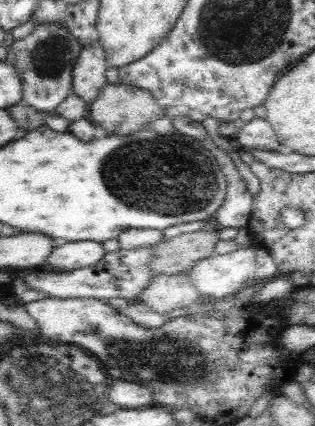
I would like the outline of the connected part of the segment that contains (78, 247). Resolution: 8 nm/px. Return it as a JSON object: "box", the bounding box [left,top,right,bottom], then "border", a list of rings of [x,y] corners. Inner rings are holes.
{"box":[39,240,105,272],"border":[[[82,240],[52,247],[39,268],[44,271],[68,272],[92,266],[105,252],[99,242]]]}

